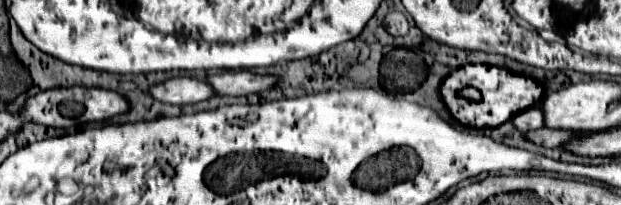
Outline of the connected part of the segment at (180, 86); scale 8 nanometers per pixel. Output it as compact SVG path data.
M174 77L168 79L156 87L152 87L152 97L168 103L168 105L190 105L200 103L216 95L214 89L210 89L206 79L196 77Z

